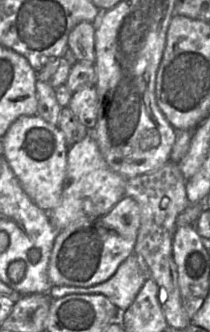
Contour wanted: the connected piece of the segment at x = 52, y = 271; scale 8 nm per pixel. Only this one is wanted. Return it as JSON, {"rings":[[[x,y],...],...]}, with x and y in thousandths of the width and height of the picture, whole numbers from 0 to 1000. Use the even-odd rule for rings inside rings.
{"rings":[[[586,590],[510,645],[386,657],[276,696],[229,804],[248,858],[438,864],[510,846],[567,798],[638,762],[662,684],[667,630],[652,608],[614,590]]]}

